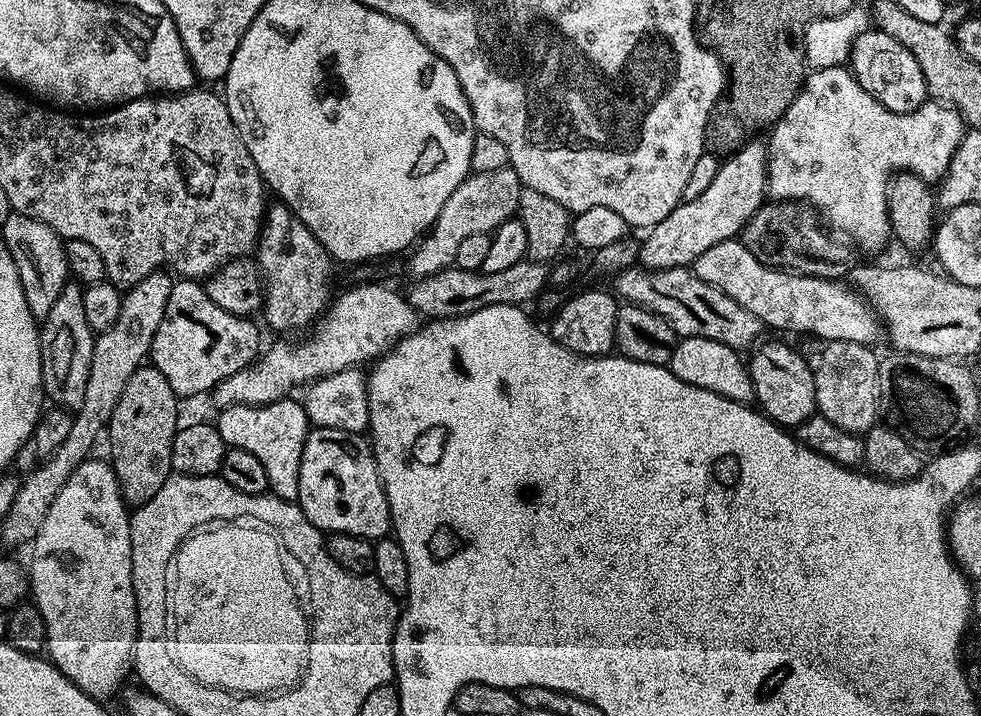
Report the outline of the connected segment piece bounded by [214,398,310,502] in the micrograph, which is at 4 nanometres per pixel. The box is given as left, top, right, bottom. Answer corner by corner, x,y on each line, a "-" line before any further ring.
292,399
275,400
272,404
232,404
228,408
219,409
214,423
218,434
222,434
228,448
247,450
248,453
254,454
254,458
258,458
258,462
262,462
263,468
266,469
266,478
271,495
296,502
300,498
298,494
298,474
302,466
302,450
310,431
310,425
308,416
304,413
303,403
299,399

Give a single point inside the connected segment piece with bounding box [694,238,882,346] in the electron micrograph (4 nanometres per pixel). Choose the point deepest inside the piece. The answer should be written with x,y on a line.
827,308

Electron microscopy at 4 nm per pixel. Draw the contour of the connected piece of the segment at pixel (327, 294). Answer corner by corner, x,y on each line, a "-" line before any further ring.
276,202
273,205
264,213
264,227
260,230
260,243
254,249
254,259
264,277
263,323
274,333
281,334
307,329
328,311
334,299
334,261
299,216
285,204

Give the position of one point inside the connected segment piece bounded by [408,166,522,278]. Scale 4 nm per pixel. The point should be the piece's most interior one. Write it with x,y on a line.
483,202

